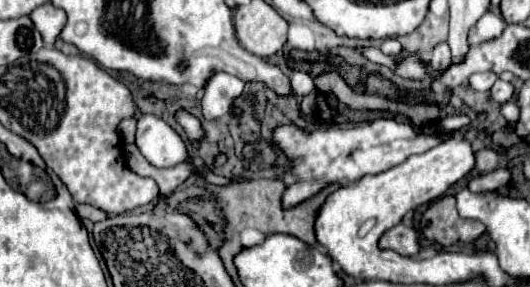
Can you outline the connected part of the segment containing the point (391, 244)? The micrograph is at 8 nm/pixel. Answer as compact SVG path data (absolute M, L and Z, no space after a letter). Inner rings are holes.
M399 223L393 229L383 233L383 237L379 239L379 247L381 249L391 249L391 251L403 255L403 257L417 255L417 251L419 251L417 233L411 227Z

